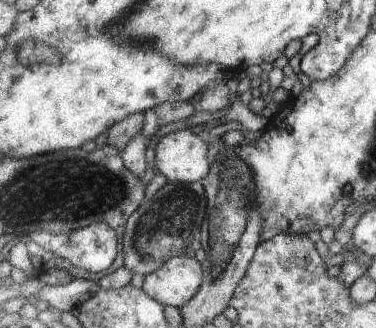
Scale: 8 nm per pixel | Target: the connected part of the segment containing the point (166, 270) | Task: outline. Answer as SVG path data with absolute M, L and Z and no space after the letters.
M178 256L148 274L144 278L143 289L153 300L181 308L197 294L203 283L203 262L193 256Z

